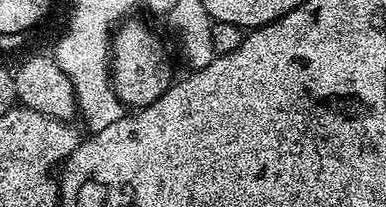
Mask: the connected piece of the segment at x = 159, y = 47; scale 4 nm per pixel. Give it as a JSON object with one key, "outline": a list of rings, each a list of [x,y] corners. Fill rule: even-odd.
{"outline":[[[128,17],[114,28],[109,43],[111,53],[111,86],[116,97],[128,108],[148,107],[161,93],[172,85],[171,63],[167,60],[167,51],[163,43],[142,23],[139,17]]]}

